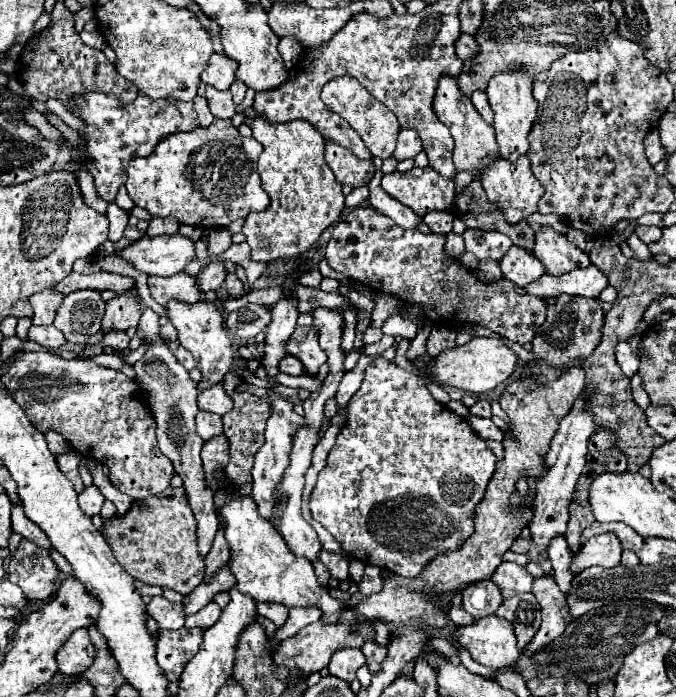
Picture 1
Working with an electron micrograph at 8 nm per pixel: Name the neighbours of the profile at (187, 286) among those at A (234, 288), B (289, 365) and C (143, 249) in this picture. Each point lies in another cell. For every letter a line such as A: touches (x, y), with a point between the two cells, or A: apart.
A: apart
B: apart
C: touches (165, 276)

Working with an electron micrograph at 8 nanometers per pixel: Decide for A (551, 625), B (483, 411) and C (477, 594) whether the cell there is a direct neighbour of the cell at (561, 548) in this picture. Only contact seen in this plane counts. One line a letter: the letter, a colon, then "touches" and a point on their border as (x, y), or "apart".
A: touches (558, 586)
B: apart
C: apart

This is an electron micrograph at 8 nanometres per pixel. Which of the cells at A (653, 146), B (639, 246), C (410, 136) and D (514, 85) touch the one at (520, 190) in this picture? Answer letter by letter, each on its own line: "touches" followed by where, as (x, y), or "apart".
A: apart
B: apart
C: apart
D: touches (515, 161)

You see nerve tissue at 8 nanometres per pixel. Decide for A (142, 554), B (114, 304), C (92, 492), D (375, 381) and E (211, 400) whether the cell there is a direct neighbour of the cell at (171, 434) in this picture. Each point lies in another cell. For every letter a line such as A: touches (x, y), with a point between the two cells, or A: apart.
A: touches (195, 520)
B: touches (140, 314)
C: apart
D: apart
E: touches (197, 401)

